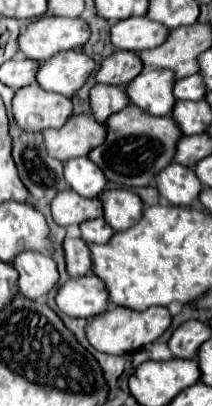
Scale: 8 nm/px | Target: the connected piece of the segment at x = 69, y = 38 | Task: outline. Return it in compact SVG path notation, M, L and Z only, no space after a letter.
M42 16L18 36L18 50L30 60L46 60L56 52L80 48L90 38L90 28L80 18Z

